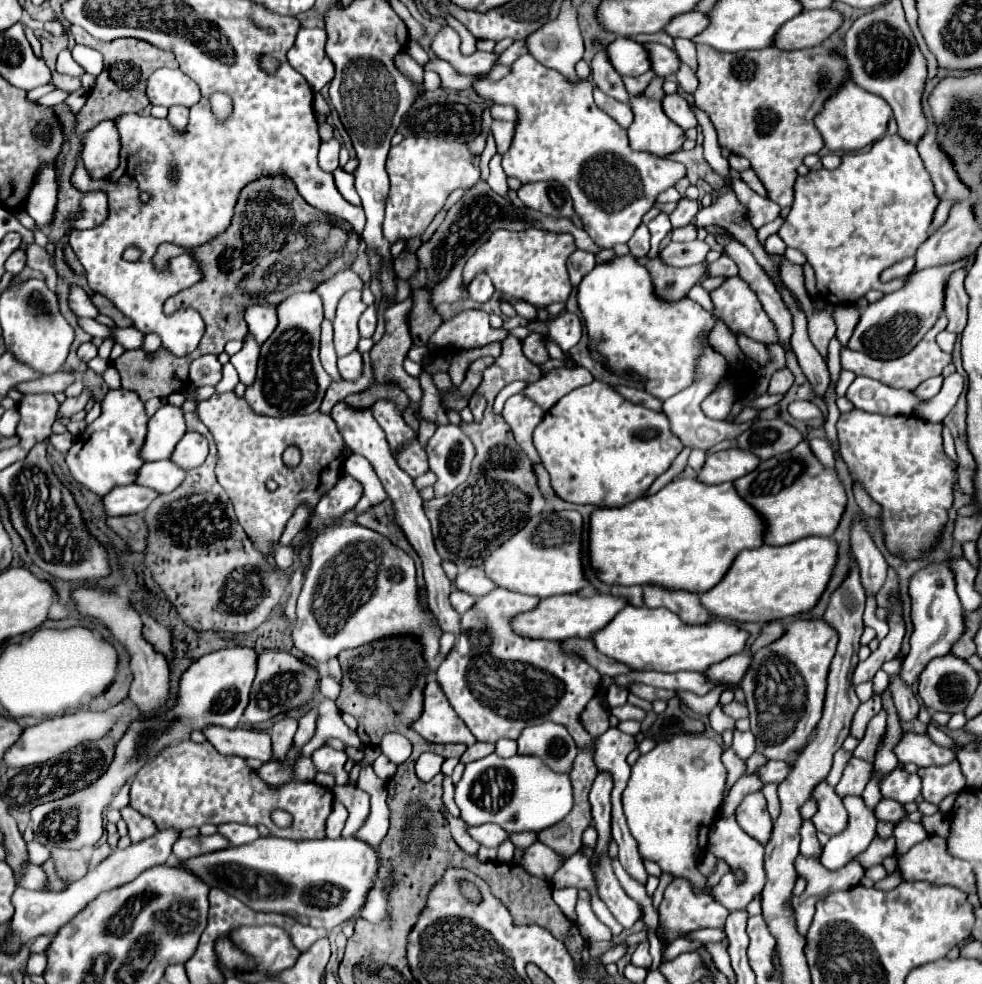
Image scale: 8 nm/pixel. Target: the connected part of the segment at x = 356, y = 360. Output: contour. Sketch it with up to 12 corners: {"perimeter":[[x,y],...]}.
{"perimeter":[[357,350],[339,358],[337,366],[345,380],[363,374],[363,358]]}

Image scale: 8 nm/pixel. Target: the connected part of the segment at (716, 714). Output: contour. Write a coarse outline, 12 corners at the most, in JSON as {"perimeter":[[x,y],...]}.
{"perimeter":[[717,704],[709,714],[709,724],[715,732],[735,728],[723,712],[723,704]]}

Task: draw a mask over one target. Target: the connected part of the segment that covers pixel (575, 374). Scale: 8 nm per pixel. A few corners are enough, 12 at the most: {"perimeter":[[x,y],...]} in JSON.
{"perimeter":[[581,366],[553,368],[523,394],[545,412],[571,390],[591,384]]}

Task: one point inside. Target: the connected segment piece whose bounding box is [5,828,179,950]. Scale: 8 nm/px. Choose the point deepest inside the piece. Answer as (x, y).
(36, 913)

